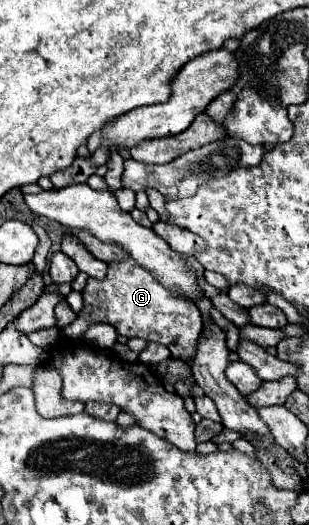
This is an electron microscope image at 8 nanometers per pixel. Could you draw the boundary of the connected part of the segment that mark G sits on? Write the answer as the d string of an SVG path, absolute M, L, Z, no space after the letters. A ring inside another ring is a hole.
M132 255L122 261L108 263L108 275L100 279L88 279L84 291L84 309L72 325L66 325L60 335L70 341L82 341L84 331L92 323L110 323L118 335L142 337L146 341L162 343L170 349L174 359L190 359L196 353L196 339L202 331L202 315L198 307L186 297L172 293L168 287L158 283L158 277L136 263Z

